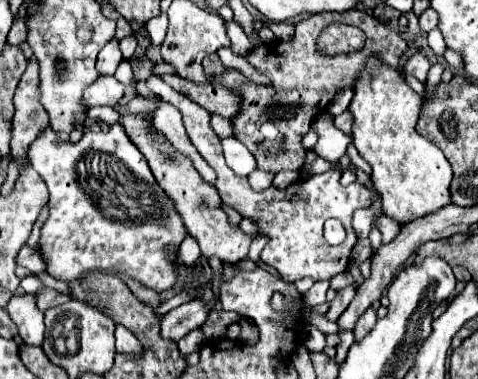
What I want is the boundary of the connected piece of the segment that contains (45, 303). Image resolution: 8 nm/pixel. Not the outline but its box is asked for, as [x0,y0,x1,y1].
[37,286,69,312]

